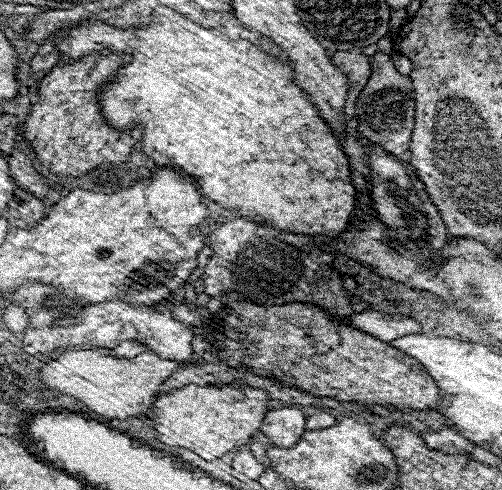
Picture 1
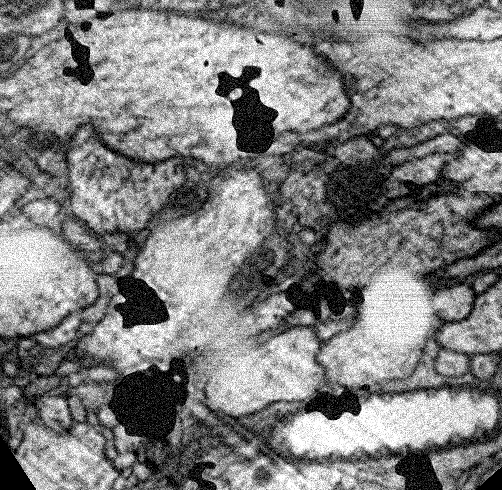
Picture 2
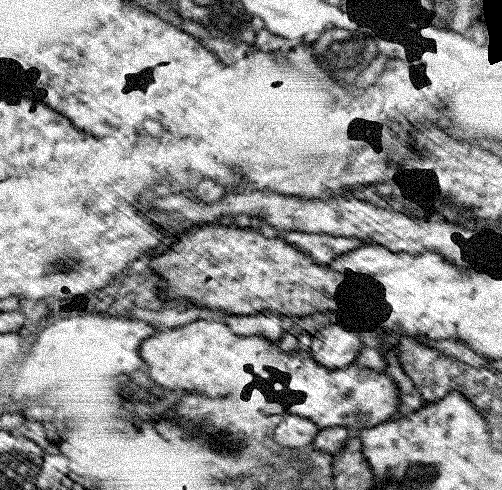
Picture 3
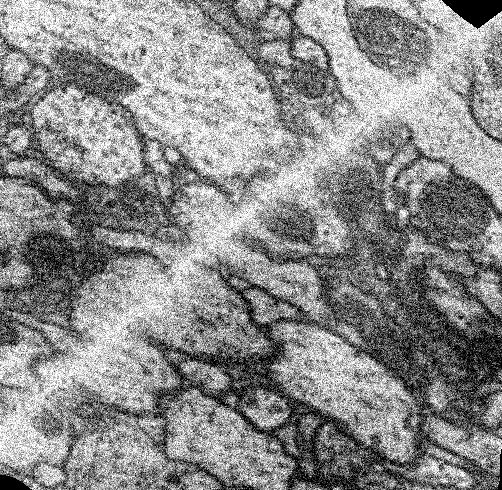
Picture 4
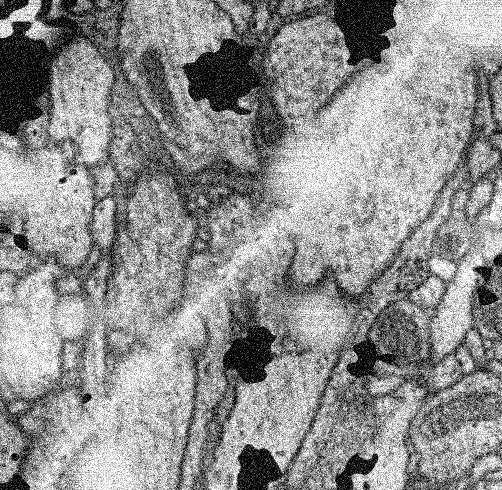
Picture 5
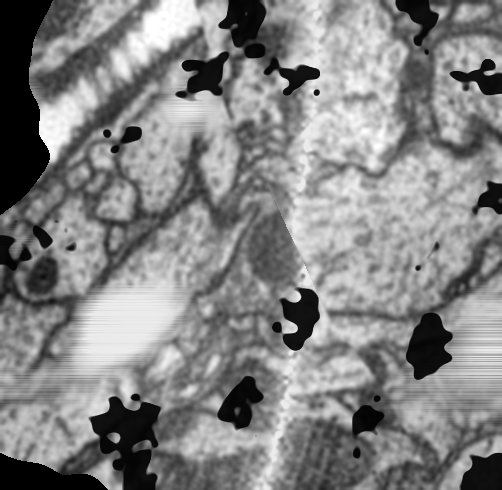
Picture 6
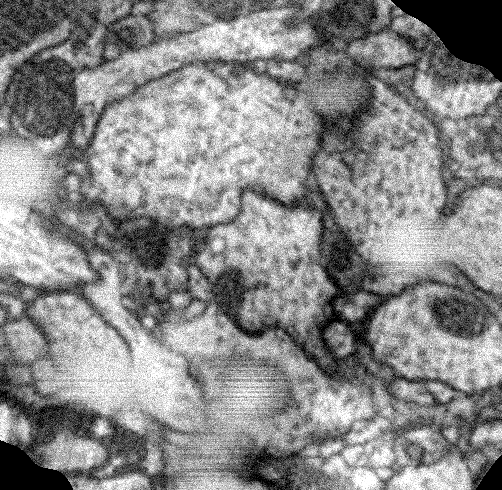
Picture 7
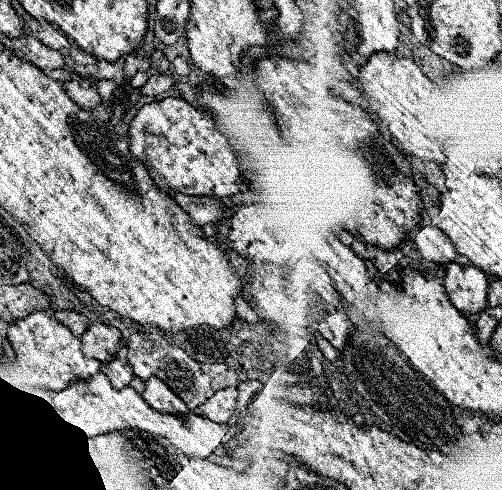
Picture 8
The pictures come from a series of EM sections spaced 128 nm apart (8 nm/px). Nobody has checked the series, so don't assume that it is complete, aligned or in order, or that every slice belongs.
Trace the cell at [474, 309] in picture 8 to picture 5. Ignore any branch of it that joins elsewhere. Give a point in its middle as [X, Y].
[71, 318]

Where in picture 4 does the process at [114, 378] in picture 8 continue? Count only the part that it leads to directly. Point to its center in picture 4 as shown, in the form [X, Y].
[276, 22]

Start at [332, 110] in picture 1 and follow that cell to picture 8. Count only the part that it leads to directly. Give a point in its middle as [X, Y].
[47, 355]

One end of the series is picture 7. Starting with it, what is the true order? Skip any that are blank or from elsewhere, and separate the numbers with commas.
7, 6, 1, 2, 5, 3, 4, 8

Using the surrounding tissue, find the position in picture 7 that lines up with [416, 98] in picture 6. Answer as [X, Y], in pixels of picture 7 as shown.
[321, 243]

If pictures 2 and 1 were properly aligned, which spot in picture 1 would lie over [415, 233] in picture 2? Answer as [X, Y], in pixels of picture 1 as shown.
[291, 343]

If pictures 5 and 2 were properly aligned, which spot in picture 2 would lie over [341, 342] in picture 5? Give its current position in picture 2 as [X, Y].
[339, 46]

